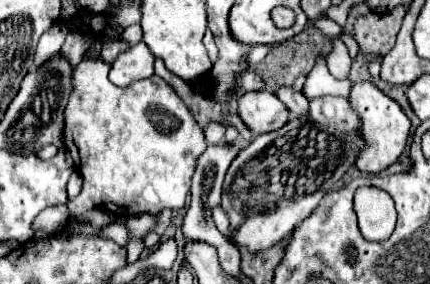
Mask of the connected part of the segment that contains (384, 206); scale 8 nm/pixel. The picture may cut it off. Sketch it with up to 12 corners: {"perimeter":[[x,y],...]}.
{"perimeter":[[361,187],[355,199],[359,229],[385,241],[397,211],[389,193]]}

